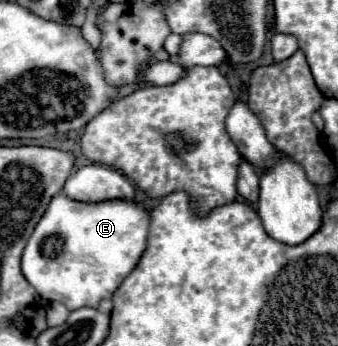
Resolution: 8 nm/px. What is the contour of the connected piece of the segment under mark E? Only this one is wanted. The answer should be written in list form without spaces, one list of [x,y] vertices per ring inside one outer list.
[[[56,194],[24,248],[22,274],[46,300],[52,302],[58,300],[66,304],[68,310],[78,310],[84,306],[96,308],[102,298],[112,298],[122,280],[138,264],[138,258],[146,248],[148,226],[150,226],[150,210],[144,204],[138,204],[136,200],[78,202],[64,194]]]

